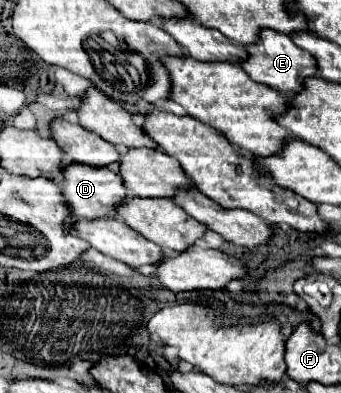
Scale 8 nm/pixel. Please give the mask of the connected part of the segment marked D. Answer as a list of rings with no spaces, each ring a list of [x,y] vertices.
[[[65,165],[63,167],[63,197],[69,205],[69,211],[81,219],[97,217],[115,217],[113,205],[127,197],[119,173],[109,167],[91,167],[91,165]]]

